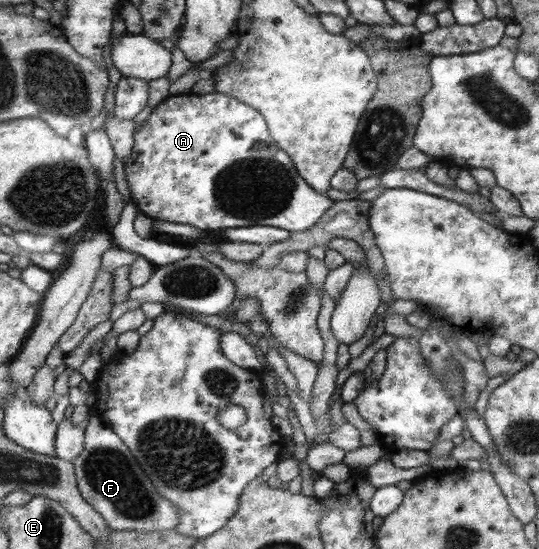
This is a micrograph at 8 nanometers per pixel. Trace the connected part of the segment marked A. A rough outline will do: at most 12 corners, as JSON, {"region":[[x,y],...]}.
{"region":[[169,95],[122,163],[143,215],[309,229],[334,202],[252,106]]}

